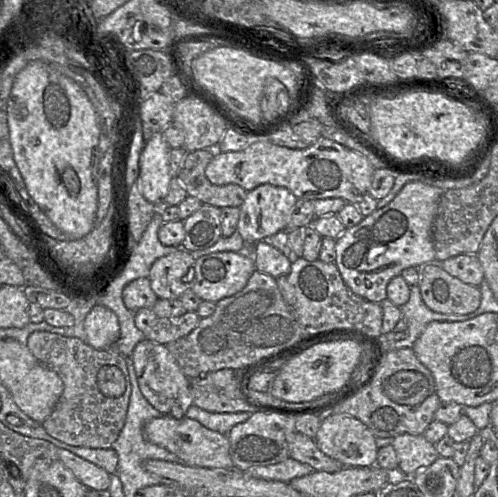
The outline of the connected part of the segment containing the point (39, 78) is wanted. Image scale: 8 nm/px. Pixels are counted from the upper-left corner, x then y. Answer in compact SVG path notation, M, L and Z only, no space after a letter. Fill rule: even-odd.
M31 61L13 81L7 124L15 164L34 202L69 240L86 236L95 226L99 164L99 128L87 95L43 61Z

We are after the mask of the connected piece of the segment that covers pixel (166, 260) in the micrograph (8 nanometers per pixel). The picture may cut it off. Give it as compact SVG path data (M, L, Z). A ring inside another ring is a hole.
M176 251L155 260L148 279L156 296L179 299L185 291L192 289L195 261L188 251Z

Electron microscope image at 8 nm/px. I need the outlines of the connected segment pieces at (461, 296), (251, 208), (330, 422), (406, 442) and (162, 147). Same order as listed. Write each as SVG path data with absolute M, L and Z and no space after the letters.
M437 262L422 266L418 286L423 302L437 313L469 314L481 303L479 287L451 276Z
M262 184L247 191L240 208L237 232L246 245L255 245L286 230L297 197L284 187Z
M331 414L321 421L314 438L318 448L345 467L368 467L377 463L376 437L357 418Z
M401 434L393 438L392 444L398 457L398 470L406 477L412 477L419 469L431 465L438 457L435 444L430 443L424 435Z
M162 132L154 133L141 151L137 185L150 203L162 202L168 193L172 178L169 173L170 151Z

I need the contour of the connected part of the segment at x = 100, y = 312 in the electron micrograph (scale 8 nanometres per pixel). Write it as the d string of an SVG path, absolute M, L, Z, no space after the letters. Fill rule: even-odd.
M101 305L94 306L86 315L84 328L87 343L97 350L107 350L120 336L116 314Z

